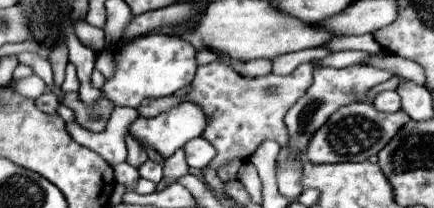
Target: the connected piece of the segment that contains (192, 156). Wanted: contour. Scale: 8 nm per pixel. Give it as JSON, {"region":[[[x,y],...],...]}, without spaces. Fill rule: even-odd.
{"region":[[[195,137],[183,149],[185,149],[185,157],[187,157],[189,167],[197,167],[197,169],[207,167],[215,155],[213,145],[209,141],[205,141],[203,137]]]}

